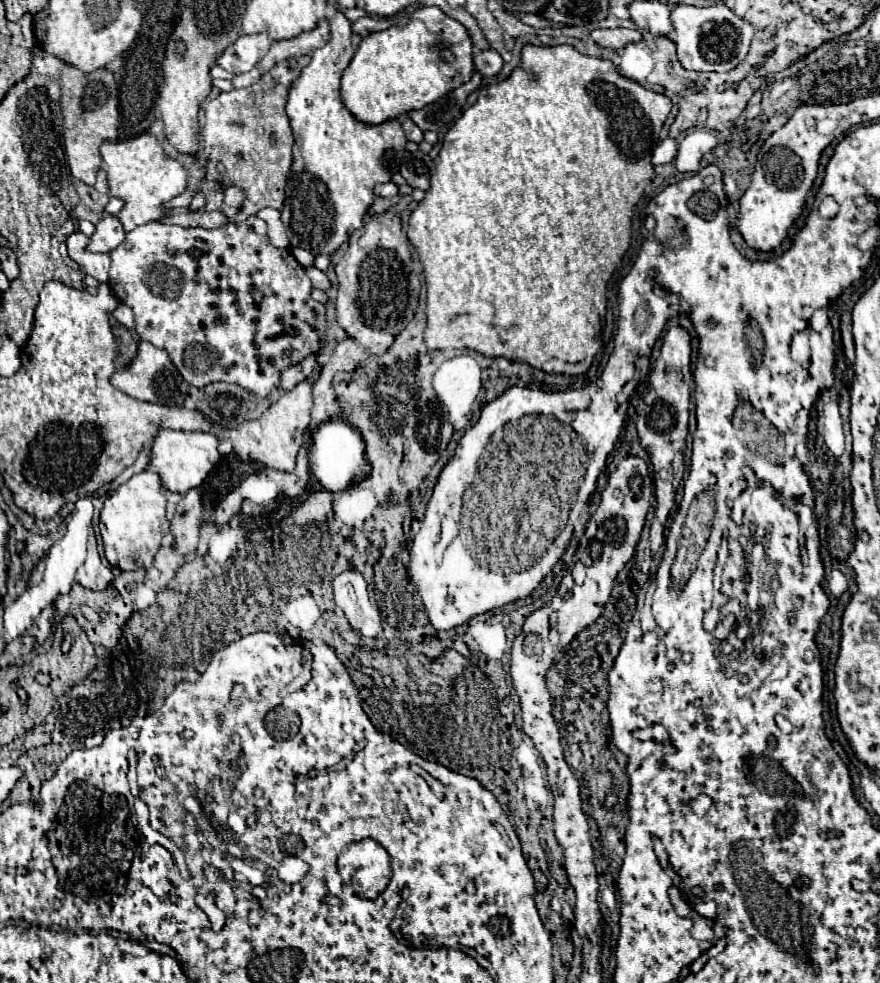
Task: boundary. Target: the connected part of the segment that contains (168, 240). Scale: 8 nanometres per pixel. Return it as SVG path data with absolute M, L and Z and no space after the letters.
M256 215L248 217L242 223L226 223L218 229L184 229L178 225L166 225L160 221L154 223L146 223L142 227L136 227L134 231L130 231L126 235L126 241L116 247L112 253L112 265L110 265L110 289L114 291L114 295L118 297L120 303L128 305L134 311L134 319L136 319L136 333L140 335L140 339L150 341L152 345L166 349L172 363L178 367L178 371L182 373L182 377L194 385L194 387L206 387L208 383L216 383L216 381L224 381L224 383L236 383L240 387L244 387L246 391L260 395L260 397L268 397L272 389L278 387L280 383L280 373L294 365L300 363L302 359L306 359L308 355L316 355L326 347L326 307L318 301L312 299L312 283L304 271L304 267L294 259L294 255L288 249L278 249L274 245L268 243L268 233L266 233L266 223L262 219L258 219Z

